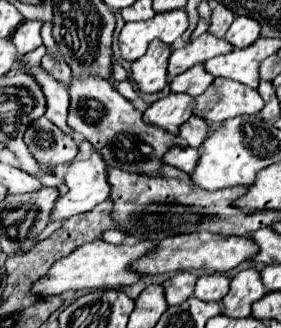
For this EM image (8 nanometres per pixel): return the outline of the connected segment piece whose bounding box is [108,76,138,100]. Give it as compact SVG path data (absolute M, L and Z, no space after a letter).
M112 76L108 78L108 80L112 81L112 84L114 84L114 88L116 88L124 98L128 98L128 100L136 100L136 98L138 98L138 92L132 88L132 84L130 84L128 80L124 82L115 82L112 79Z

